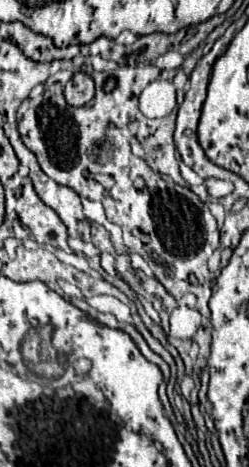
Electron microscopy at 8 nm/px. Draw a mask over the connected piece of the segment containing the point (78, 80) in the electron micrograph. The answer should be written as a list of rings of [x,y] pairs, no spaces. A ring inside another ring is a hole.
[[[85,72],[73,74],[73,78],[65,86],[67,104],[79,108],[79,106],[85,106],[93,96],[95,96],[95,84],[91,76],[87,76]]]

